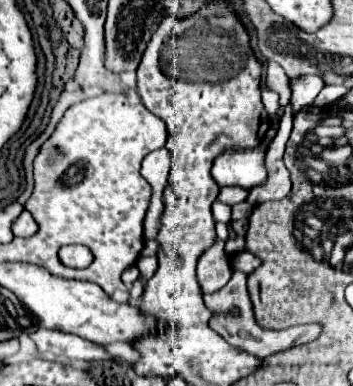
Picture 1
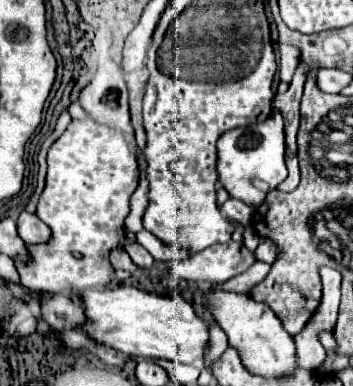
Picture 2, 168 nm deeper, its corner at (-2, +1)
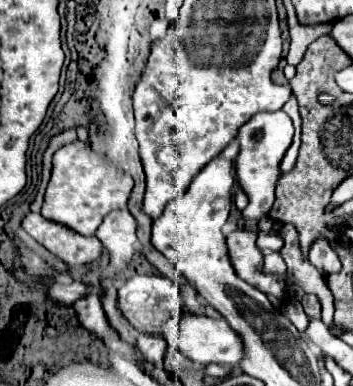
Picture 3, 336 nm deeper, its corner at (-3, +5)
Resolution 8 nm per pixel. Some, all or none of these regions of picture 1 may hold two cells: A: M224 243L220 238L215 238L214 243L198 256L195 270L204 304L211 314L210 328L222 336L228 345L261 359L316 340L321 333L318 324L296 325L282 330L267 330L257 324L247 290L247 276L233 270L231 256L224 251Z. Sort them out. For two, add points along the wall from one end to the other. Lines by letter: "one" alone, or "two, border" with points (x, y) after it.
A: two, border (233, 270), (232, 275), (220, 288), (203, 294)

